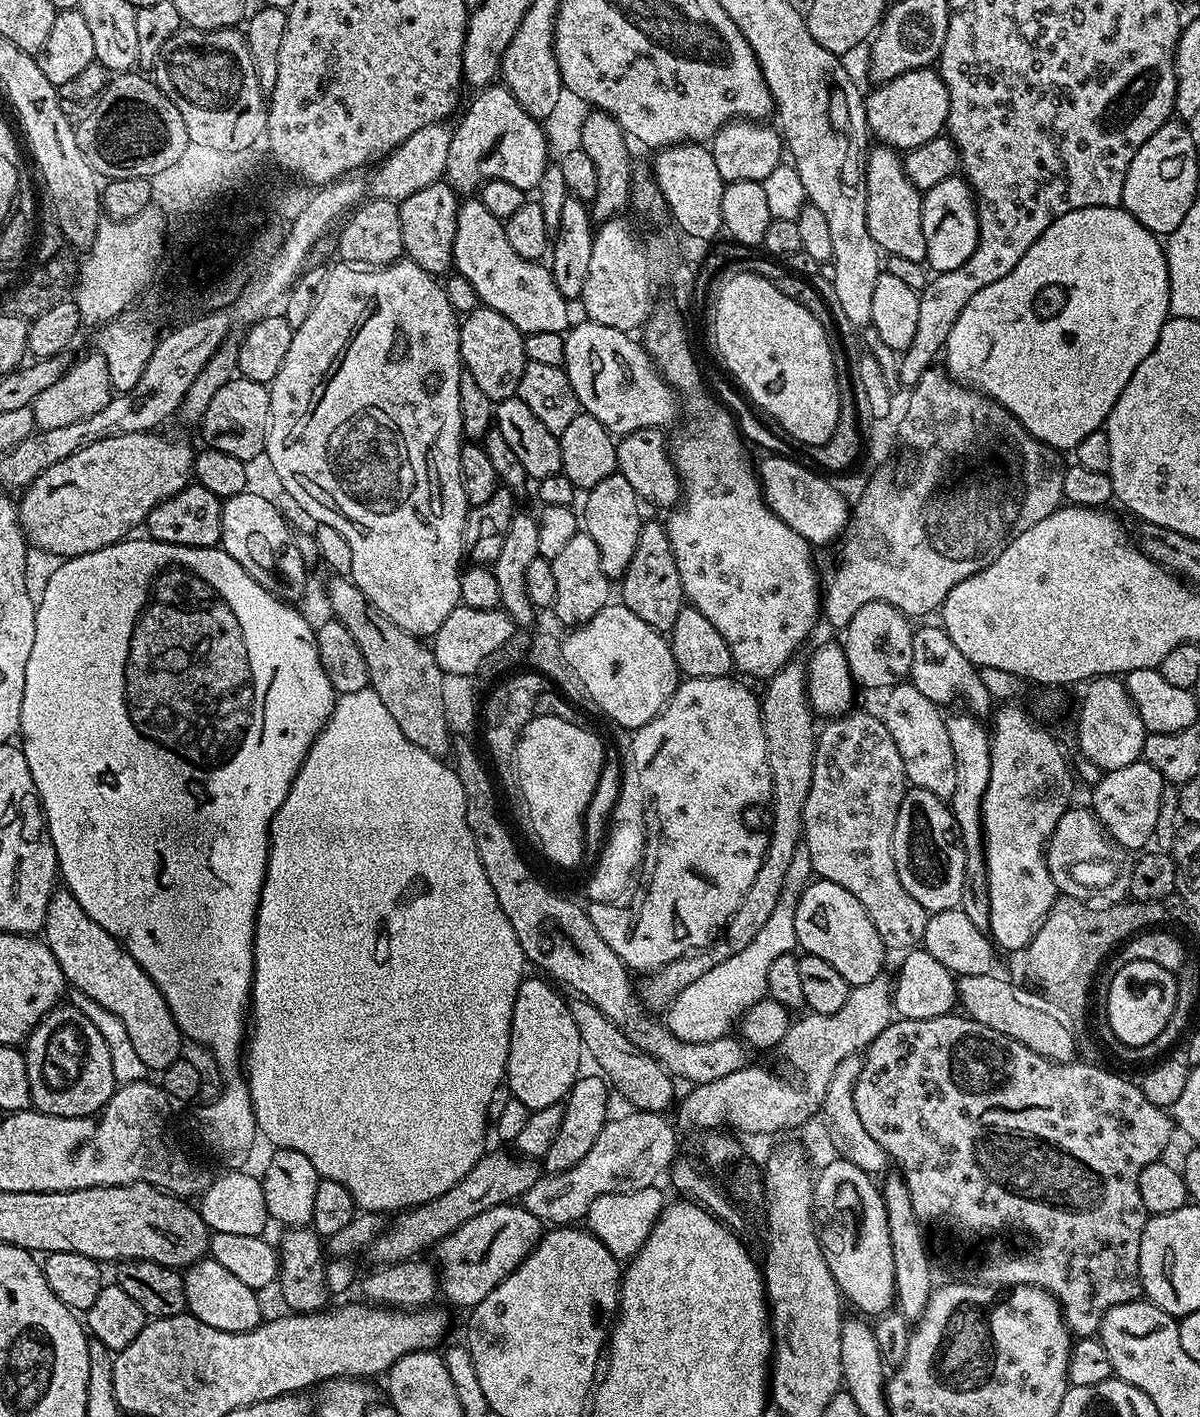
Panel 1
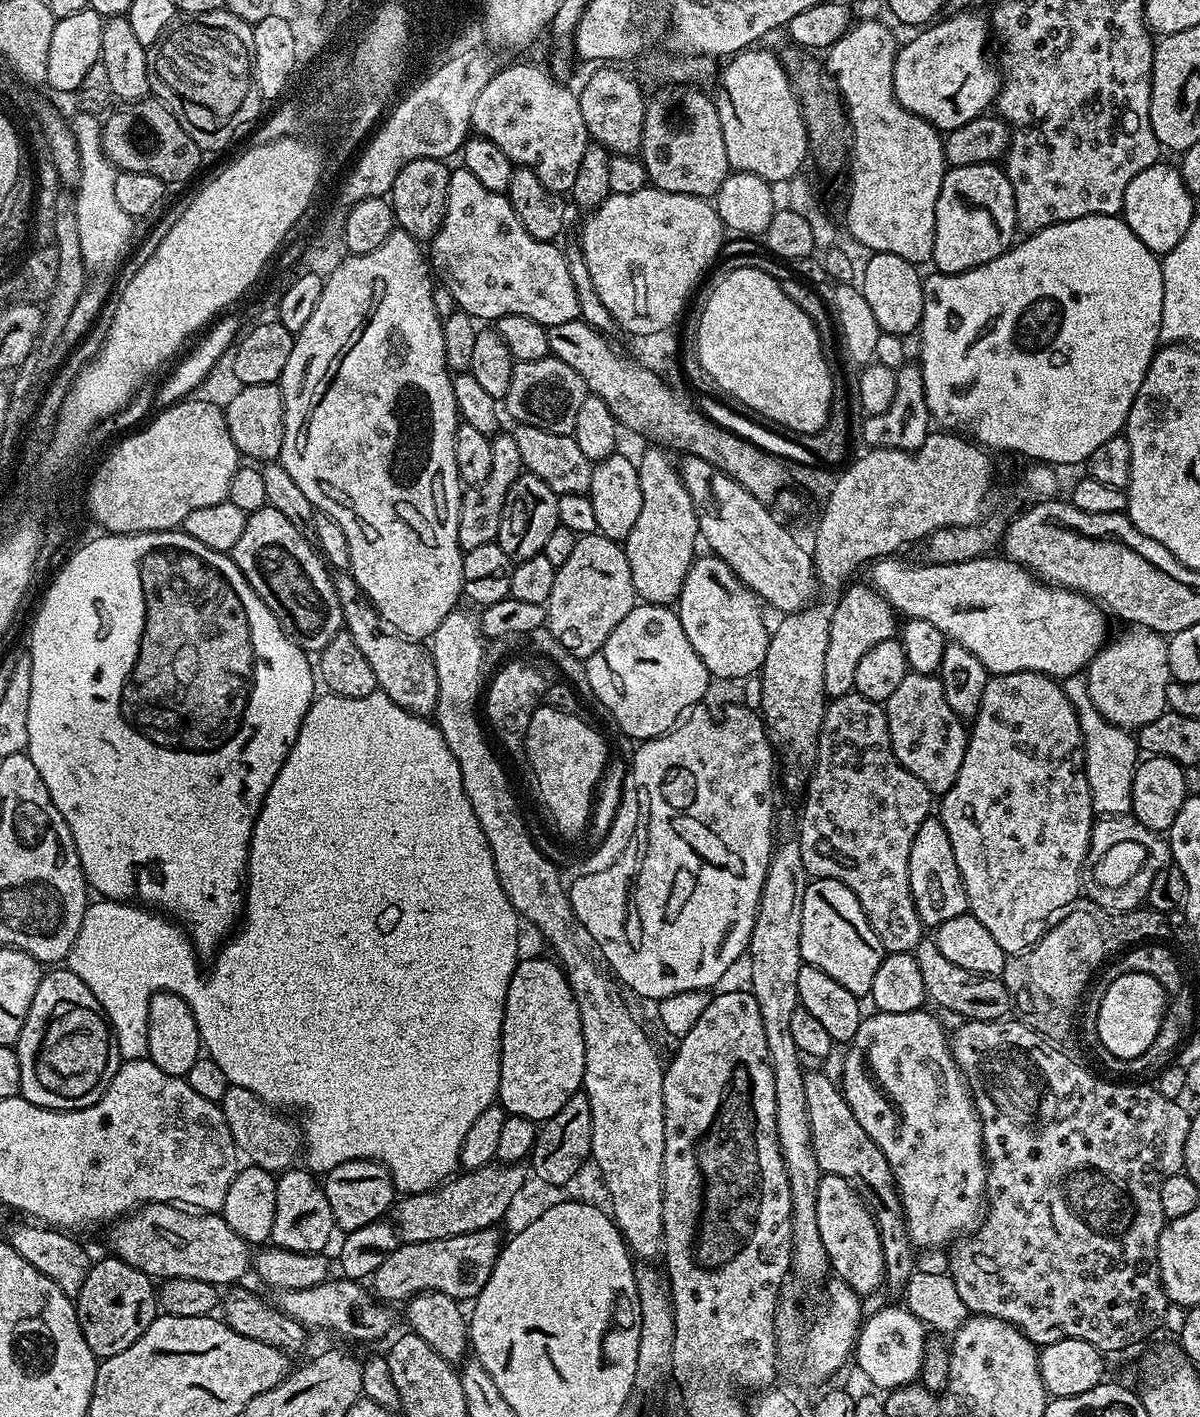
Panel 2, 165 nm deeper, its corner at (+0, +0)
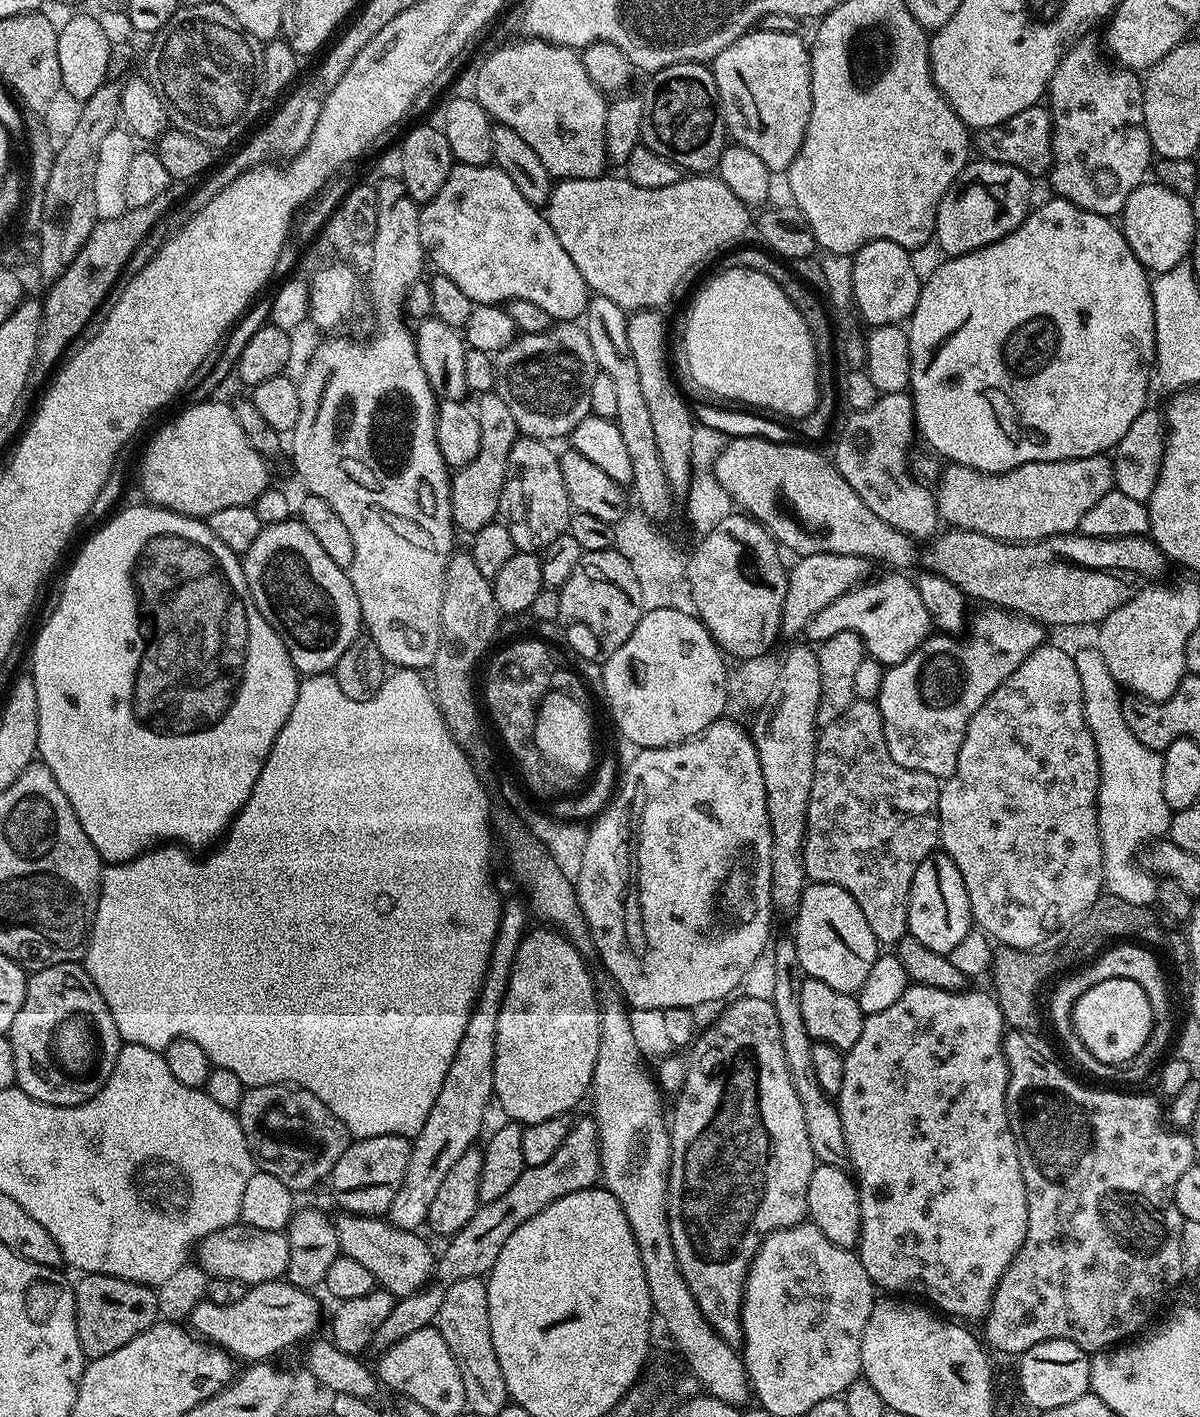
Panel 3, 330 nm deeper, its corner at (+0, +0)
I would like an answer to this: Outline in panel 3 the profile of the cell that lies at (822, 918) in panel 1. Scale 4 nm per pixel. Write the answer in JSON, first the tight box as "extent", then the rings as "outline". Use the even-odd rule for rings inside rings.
{"extent":[794,882,882,993],"outline":[[[812,882],[804,889],[794,919],[798,962],[805,977],[826,982],[826,986],[833,990],[859,993],[862,982],[866,982],[870,969],[882,952],[881,945],[874,938],[874,930],[870,930],[866,922],[866,914],[862,914],[862,906],[858,906],[842,886]]]}

